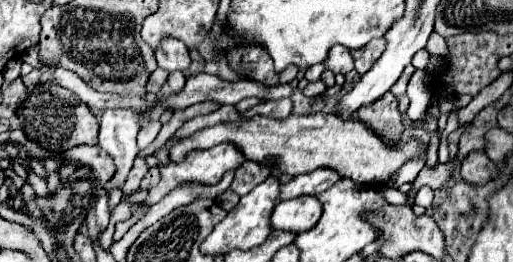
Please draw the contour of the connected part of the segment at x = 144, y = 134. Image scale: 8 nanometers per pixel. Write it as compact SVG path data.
M143 118L143 120L141 120L141 130L139 130L139 136L137 136L137 146L139 146L141 150L145 150L145 148L157 138L159 128L161 128L161 122L159 122L159 120L153 122L153 120Z

